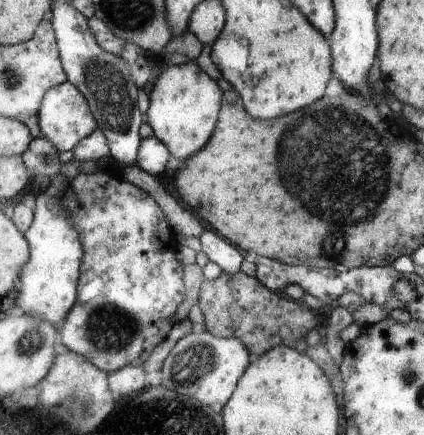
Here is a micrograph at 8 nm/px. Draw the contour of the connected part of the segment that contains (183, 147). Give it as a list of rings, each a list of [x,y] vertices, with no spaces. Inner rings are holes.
[[[178,60],[169,64],[168,68],[155,80],[149,88],[150,102],[146,113],[148,124],[155,137],[163,142],[171,156],[186,160],[210,140],[212,130],[218,120],[218,110],[222,108],[223,92],[218,87],[218,80],[202,71],[196,61]]]

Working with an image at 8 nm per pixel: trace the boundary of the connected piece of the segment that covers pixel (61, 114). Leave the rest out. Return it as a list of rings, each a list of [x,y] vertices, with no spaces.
[[[70,81],[48,90],[42,99],[42,106],[38,110],[39,125],[44,137],[50,139],[61,151],[74,150],[80,141],[91,136],[98,126],[96,117],[92,114],[85,96]]]

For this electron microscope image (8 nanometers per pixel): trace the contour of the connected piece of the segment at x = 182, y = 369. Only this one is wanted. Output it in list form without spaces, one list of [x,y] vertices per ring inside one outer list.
[[[208,330],[190,333],[175,345],[162,368],[162,386],[180,395],[192,394],[200,402],[226,404],[251,364],[248,348],[238,337],[220,337]]]

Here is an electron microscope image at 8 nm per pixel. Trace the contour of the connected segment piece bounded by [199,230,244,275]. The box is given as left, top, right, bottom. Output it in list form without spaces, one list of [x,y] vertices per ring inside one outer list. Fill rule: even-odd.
[[[208,230],[199,238],[206,256],[214,264],[217,264],[223,272],[233,275],[240,271],[240,264],[244,258],[242,258],[242,252],[238,248],[234,248],[230,242],[226,242],[224,238],[220,238],[218,234],[208,232]]]

